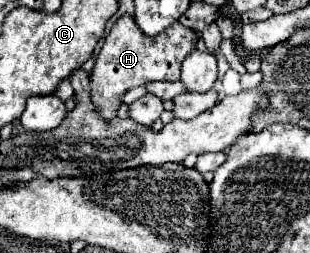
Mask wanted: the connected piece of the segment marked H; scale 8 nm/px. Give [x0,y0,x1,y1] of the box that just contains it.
[90,16,196,122]

